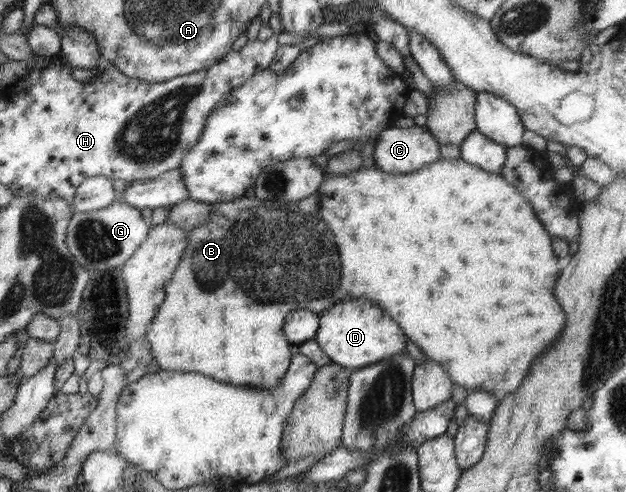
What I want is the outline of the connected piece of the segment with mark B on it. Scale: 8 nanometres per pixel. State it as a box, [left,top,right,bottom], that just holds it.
[144,158,565,396]

